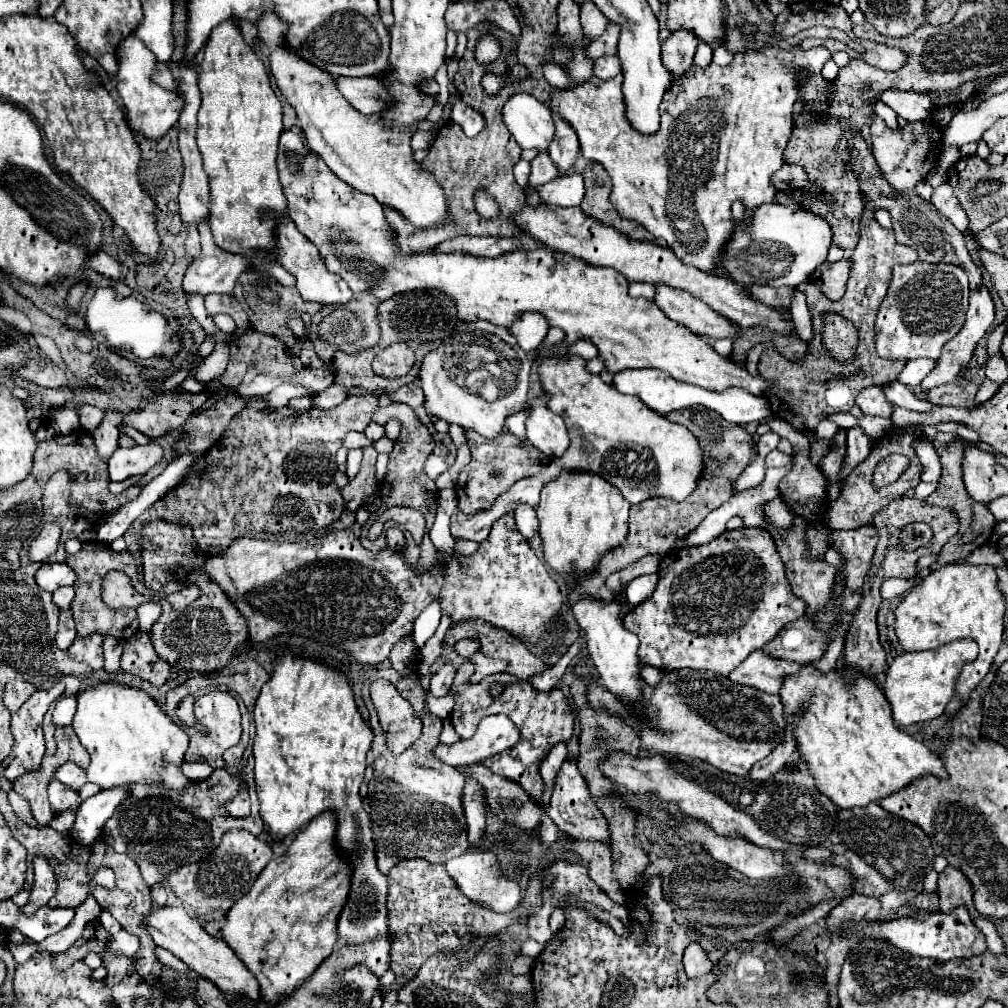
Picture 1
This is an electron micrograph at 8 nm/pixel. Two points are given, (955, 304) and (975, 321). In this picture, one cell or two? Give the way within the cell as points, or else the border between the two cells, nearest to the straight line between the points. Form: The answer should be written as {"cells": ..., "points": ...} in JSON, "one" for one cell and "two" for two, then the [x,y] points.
{"cells":"two","points":[[937,360],[941,357],[946,343],[957,336],[960,329],[964,326],[971,292]]}

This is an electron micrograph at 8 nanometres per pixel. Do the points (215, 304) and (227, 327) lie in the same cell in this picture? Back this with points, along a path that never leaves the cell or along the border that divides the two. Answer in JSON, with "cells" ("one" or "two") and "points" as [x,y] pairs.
{"cells":"two","points":[[213,316],[222,313],[231,315],[232,319],[234,319],[237,326]]}

